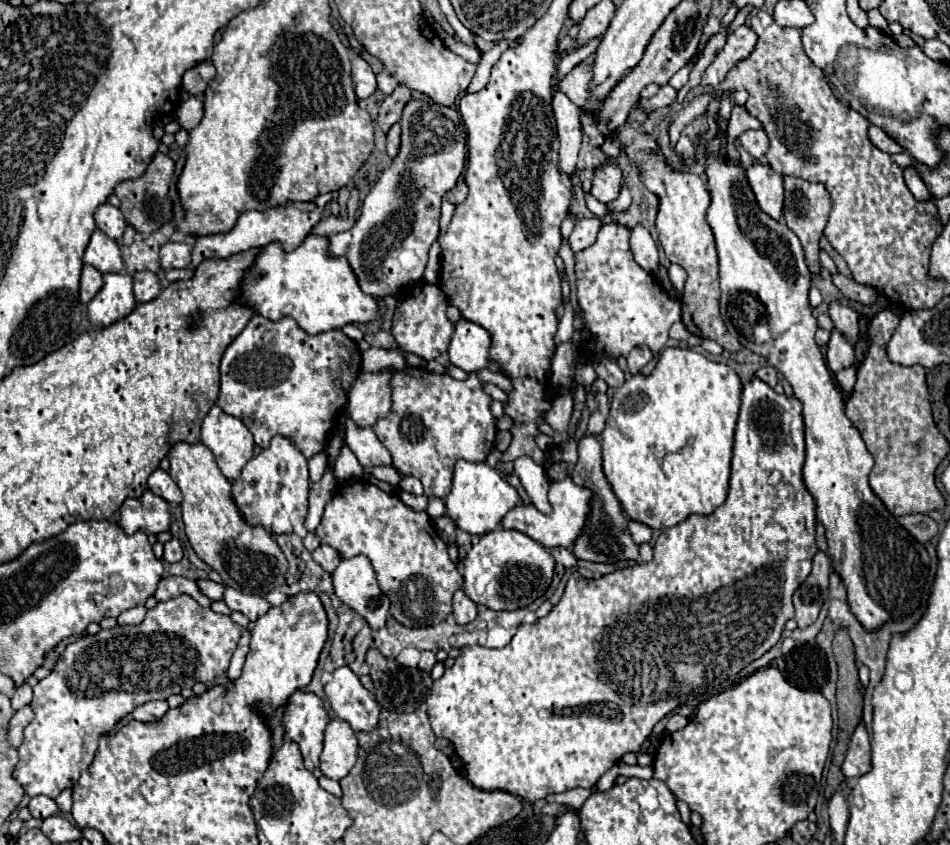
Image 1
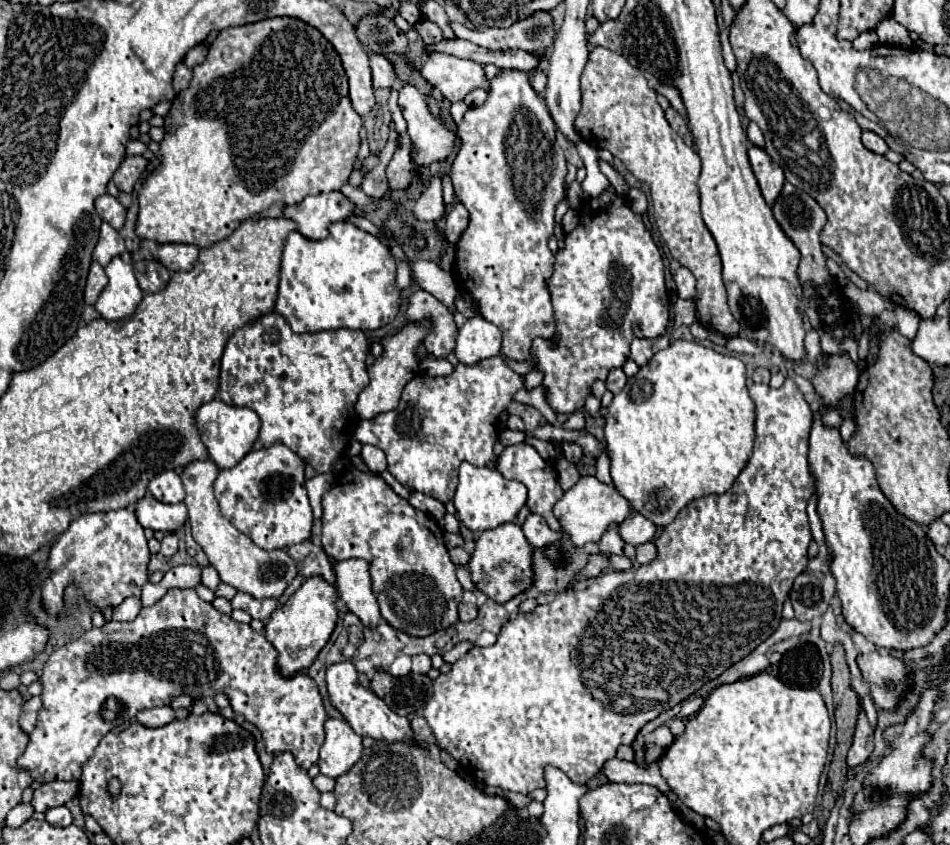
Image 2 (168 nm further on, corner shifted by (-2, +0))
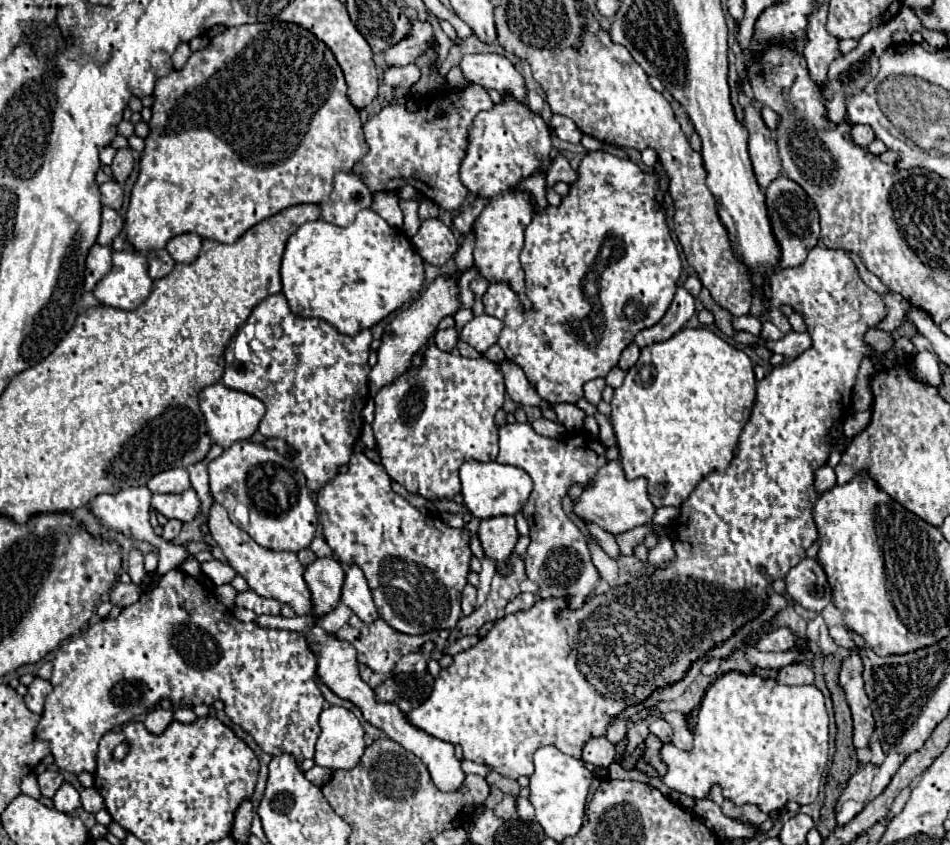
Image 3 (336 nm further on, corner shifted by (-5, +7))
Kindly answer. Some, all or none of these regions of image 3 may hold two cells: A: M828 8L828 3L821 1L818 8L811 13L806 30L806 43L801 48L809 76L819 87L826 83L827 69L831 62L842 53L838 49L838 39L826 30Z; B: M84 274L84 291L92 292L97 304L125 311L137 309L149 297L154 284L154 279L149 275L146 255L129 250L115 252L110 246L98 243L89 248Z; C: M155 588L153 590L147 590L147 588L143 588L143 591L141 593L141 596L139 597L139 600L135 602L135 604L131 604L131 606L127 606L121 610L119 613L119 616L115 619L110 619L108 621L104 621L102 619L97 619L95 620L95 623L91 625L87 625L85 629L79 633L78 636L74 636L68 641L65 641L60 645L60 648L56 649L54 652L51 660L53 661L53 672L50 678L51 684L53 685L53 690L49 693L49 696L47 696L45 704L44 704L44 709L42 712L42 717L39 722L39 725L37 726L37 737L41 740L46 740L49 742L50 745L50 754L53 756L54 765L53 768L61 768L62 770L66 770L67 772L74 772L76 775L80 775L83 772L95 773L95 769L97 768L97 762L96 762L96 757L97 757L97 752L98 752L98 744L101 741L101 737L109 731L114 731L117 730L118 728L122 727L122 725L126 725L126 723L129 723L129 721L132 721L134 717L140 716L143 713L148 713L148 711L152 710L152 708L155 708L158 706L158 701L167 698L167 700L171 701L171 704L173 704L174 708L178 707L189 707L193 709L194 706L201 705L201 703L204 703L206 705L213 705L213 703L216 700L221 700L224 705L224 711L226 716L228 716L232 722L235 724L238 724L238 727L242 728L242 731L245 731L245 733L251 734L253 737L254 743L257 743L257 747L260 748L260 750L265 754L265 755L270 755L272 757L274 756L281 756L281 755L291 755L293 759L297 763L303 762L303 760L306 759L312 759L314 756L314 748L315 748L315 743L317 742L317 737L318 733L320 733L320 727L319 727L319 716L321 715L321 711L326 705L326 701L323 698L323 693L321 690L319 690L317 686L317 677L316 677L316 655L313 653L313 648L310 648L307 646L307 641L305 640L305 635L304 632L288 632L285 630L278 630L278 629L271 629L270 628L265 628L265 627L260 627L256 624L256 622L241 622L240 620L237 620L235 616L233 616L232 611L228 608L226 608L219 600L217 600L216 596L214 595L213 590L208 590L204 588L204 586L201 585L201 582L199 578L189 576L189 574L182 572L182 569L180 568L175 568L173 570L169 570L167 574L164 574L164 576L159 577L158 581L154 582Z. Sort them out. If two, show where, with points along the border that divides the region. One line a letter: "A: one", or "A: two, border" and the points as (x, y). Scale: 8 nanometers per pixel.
A: one
B: two, border (112, 251), (110, 268), (94, 285), (92, 291)
C: one

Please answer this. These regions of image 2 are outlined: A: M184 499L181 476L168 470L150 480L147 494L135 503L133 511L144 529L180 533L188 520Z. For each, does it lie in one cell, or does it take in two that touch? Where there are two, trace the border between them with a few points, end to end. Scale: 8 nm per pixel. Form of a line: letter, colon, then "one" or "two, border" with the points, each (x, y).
A: two, border (147, 492), (162, 502), (182, 503)

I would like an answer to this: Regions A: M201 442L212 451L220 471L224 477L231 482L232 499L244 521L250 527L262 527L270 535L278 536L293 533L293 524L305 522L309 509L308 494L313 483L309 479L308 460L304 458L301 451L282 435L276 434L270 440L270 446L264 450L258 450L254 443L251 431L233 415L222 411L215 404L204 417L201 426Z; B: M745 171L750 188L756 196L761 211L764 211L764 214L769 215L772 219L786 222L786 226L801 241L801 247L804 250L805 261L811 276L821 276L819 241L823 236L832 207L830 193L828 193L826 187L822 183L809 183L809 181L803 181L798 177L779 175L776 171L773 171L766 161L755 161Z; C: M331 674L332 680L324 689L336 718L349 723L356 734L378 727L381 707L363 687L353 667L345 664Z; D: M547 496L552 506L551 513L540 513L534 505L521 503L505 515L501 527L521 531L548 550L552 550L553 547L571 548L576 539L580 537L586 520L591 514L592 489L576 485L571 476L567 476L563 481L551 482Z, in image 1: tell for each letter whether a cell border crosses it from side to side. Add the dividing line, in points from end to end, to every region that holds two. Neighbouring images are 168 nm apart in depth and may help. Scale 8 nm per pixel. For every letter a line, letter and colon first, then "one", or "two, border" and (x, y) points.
A: two, border (256, 450), (241, 467), (238, 476), (230, 481)
B: two, border (783, 176), (782, 187), (784, 197), (781, 215), (783, 219)
C: one
D: one

